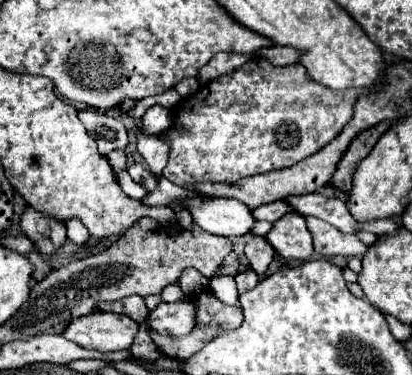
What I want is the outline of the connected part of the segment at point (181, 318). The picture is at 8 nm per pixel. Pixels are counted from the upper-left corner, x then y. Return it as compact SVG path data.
M187 299L177 303L161 303L155 311L151 311L149 325L161 335L183 337L195 325L195 305Z

